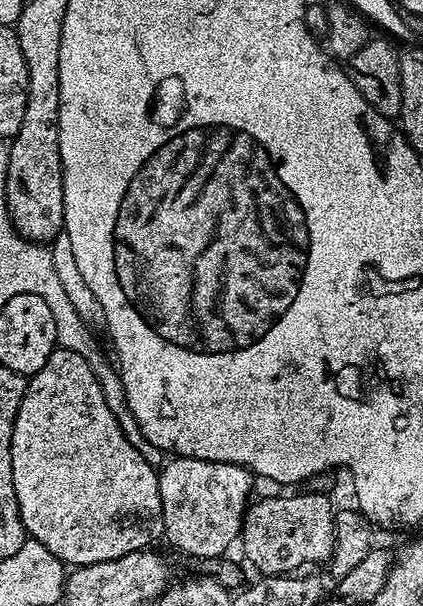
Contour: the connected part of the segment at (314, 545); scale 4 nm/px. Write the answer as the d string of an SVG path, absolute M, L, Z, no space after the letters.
M295 493L292 497L263 497L252 500L243 515L243 531L241 534L241 546L247 556L246 564L260 569L260 574L268 577L281 577L295 575L306 565L319 565L330 562L333 551L333 539L335 538L336 506L331 506L331 501L323 493Z

